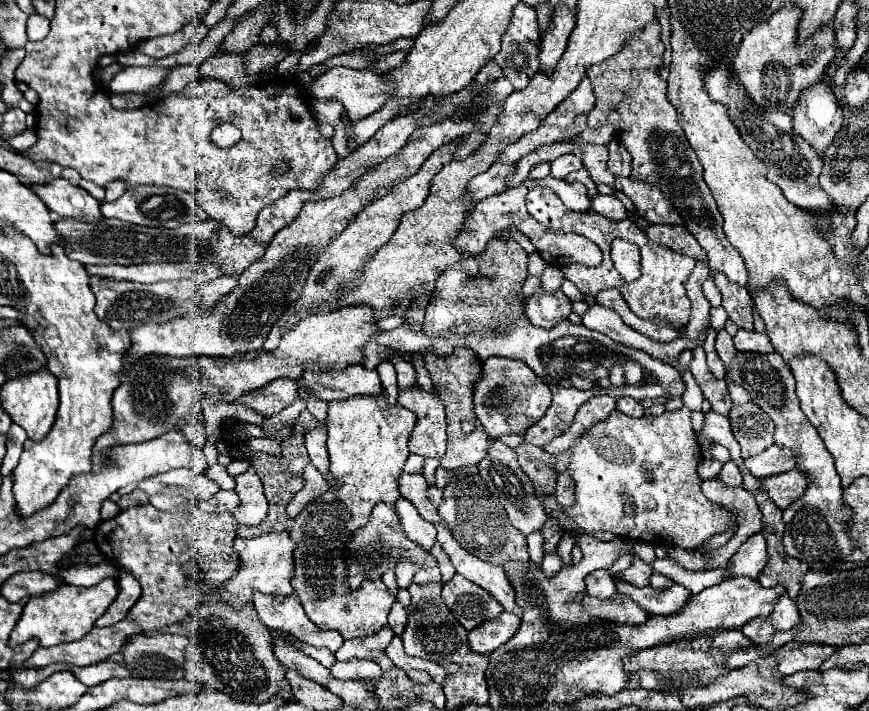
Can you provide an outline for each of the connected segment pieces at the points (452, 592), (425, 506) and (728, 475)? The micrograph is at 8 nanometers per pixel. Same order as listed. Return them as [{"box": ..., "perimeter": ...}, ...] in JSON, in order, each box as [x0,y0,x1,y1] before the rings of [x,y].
[{"box":[442,573,504,631],"perimeter":[[[458,573],[442,585],[442,599],[466,631],[472,631],[484,623],[484,619],[492,619],[504,611],[488,591]]]},{"box":[398,473,444,525],"perimeter":[[[402,473],[400,479],[398,479],[398,483],[400,483],[400,493],[402,493],[402,497],[408,499],[410,503],[414,503],[414,507],[418,509],[418,513],[420,513],[426,521],[430,521],[430,523],[434,523],[434,525],[444,525],[444,519],[438,515],[436,507],[434,507],[434,505],[430,503],[430,499],[428,499],[428,493],[426,493],[428,485],[426,485],[426,479],[424,479],[422,475]]]},{"box":[718,461,742,487],"perimeter":[[[728,461],[728,463],[722,467],[718,479],[720,479],[722,483],[730,485],[730,487],[738,487],[738,485],[742,485],[742,475],[740,475],[736,463],[732,463],[732,461]]]}]

